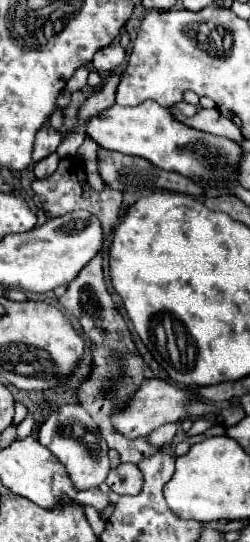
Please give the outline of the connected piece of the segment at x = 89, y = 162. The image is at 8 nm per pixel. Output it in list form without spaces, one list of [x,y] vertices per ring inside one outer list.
[[[86,137],[86,141],[82,143],[82,147],[78,149],[78,157],[82,159],[82,165],[84,165],[84,171],[86,171],[86,177],[92,181],[92,187],[98,191],[104,187],[104,181],[98,177],[98,159],[96,159],[96,153],[98,153],[98,143],[92,139],[92,137]]]

